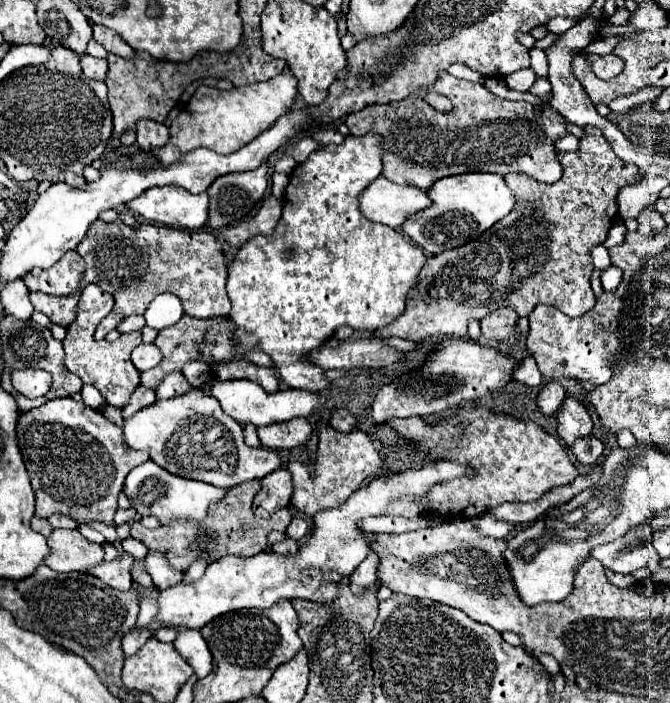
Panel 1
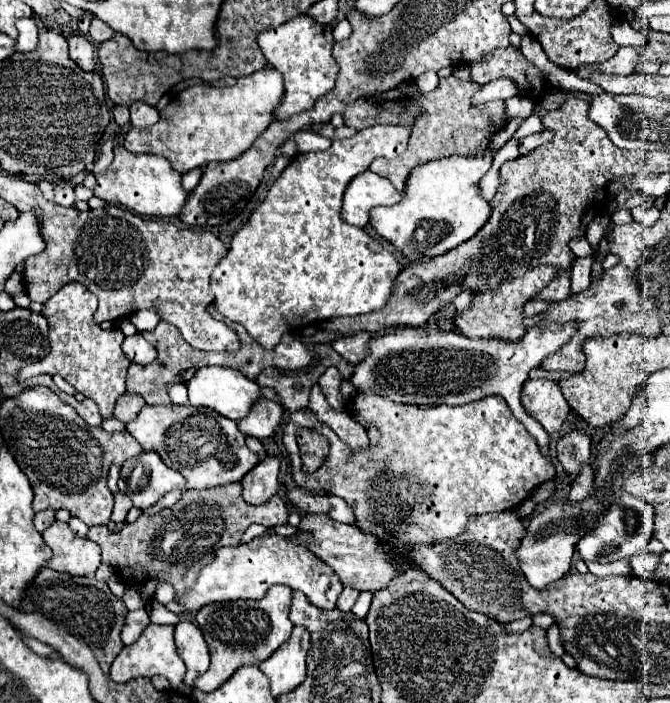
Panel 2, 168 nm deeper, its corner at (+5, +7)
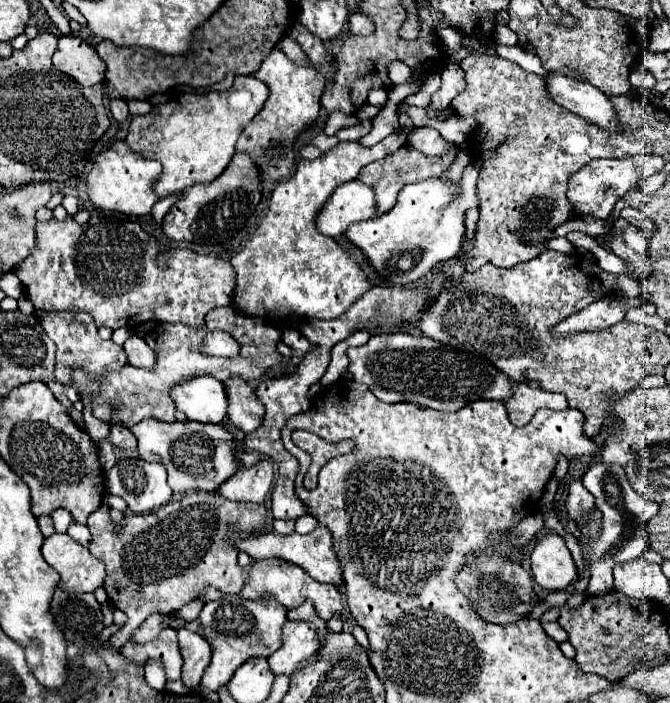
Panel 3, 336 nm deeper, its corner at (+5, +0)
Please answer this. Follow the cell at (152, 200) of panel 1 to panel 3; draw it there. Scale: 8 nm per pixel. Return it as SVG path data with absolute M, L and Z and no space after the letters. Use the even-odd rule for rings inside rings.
M117 140L109 150L97 154L85 182L89 200L103 210L121 212L127 216L145 216L151 212L157 196L153 194L153 182L159 178L163 166L155 160L147 160L133 152L125 140Z

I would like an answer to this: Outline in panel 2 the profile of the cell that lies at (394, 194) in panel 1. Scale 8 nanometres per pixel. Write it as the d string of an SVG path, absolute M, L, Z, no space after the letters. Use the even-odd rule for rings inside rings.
M365 171L357 175L343 197L343 221L367 227L369 225L369 211L377 205L393 205L405 199L403 191L397 191L393 183L373 171Z

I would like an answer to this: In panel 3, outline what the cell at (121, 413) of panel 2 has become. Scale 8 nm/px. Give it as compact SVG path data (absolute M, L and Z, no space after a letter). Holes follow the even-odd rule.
M113 426L111 432L109 432L109 436L107 436L107 440L109 440L113 446L117 446L119 450L135 450L135 448L137 448L135 436L131 434L131 430L127 430L127 428L123 428L123 426Z

